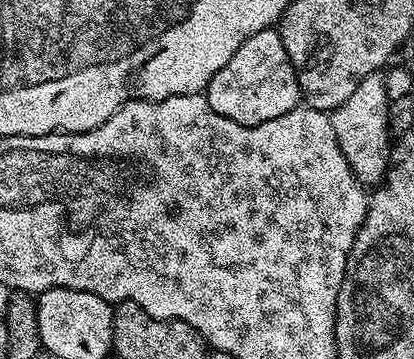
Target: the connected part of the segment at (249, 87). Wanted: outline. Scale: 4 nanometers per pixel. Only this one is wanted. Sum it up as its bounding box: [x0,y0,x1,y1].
[204,27,302,126]

